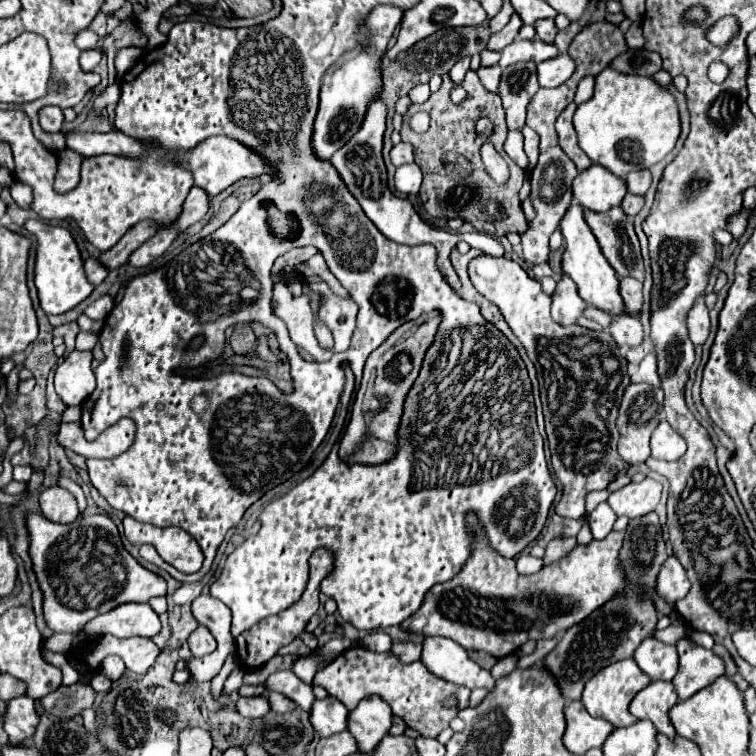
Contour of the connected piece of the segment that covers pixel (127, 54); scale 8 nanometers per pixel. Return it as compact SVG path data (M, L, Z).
M125 47L125 49L119 49L115 53L115 69L117 69L117 75L125 75L139 59L139 55L143 53L143 49L139 47Z

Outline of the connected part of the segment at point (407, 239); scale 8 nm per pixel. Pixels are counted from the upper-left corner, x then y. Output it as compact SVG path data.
M377 99L367 115L365 115L365 121L361 125L361 129L339 149L333 153L331 161L335 165L335 169L339 171L341 179L345 181L345 185L349 187L349 191L353 193L353 197L359 201L359 205L363 207L365 215L375 223L375 227L391 241L395 243L401 243L401 245L433 245L437 247L437 259L439 259L439 271L441 275L445 277L445 281L459 293L461 291L461 283L459 283L459 277L449 261L449 251L457 245L457 241L466 241L470 247L477 248L485 254L489 254L494 257L501 257L505 253L503 245L489 237L487 233L477 233L477 231L469 233L447 233L443 229L433 229L429 227L419 215L417 211L413 209L413 205L407 201L407 199L401 199L401 197L395 197L389 187L387 187L387 171L385 171L385 163L383 163L383 157L381 157L381 145L383 145L383 133L385 133L385 115L387 115L387 109L383 105L381 99Z

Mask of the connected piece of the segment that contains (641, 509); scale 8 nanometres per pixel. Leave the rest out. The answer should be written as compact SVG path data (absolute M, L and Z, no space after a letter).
M645 477L641 483L629 483L623 489L609 495L607 503L617 515L625 515L629 519L643 517L651 513L661 499L661 483Z

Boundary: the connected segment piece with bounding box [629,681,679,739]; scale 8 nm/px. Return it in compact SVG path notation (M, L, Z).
M651 681L645 689L641 689L631 701L631 713L637 719L651 721L659 733L669 739L675 737L675 729L669 721L669 709L679 701L677 691L671 681Z

